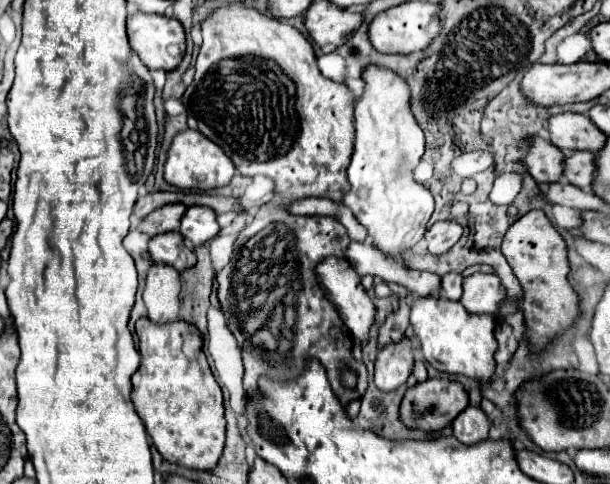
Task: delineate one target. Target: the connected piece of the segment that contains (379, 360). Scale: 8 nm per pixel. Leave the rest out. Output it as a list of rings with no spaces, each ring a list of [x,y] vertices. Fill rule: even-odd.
[[[402,336],[400,342],[384,346],[376,356],[374,382],[380,390],[396,390],[412,374],[414,356],[412,356],[412,338]]]

